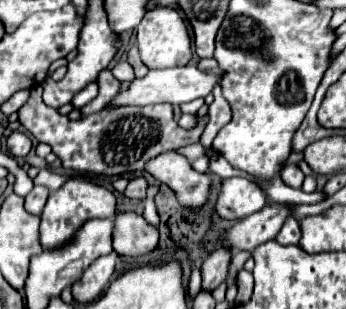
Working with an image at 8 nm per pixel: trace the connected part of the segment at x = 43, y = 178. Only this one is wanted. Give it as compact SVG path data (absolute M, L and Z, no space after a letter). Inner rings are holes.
M45 168L40 170L38 175L33 179L33 182L35 185L45 185L53 192L58 190L68 178L68 175L60 174L49 168Z

